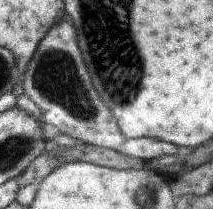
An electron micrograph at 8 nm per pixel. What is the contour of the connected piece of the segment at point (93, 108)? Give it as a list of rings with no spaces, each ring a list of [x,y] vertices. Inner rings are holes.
[[[67,17],[55,23],[49,30],[49,34],[43,38],[21,82],[24,93],[35,102],[35,106],[41,111],[42,122],[55,126],[63,134],[79,138],[87,145],[113,149],[125,156],[141,159],[144,162],[152,158],[167,156],[167,154],[177,154],[178,146],[169,144],[167,141],[145,136],[127,139],[119,132],[113,113],[107,104],[103,104],[97,89],[93,88],[89,71],[81,58],[77,29]]]

